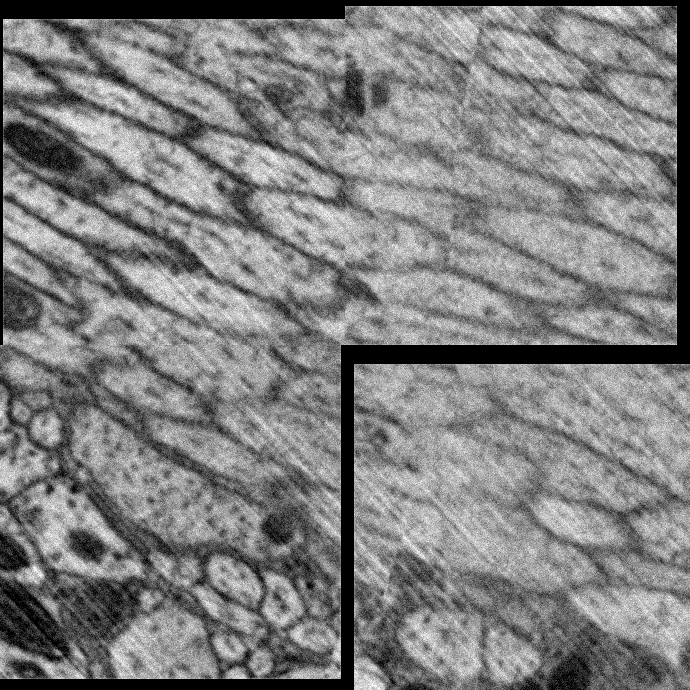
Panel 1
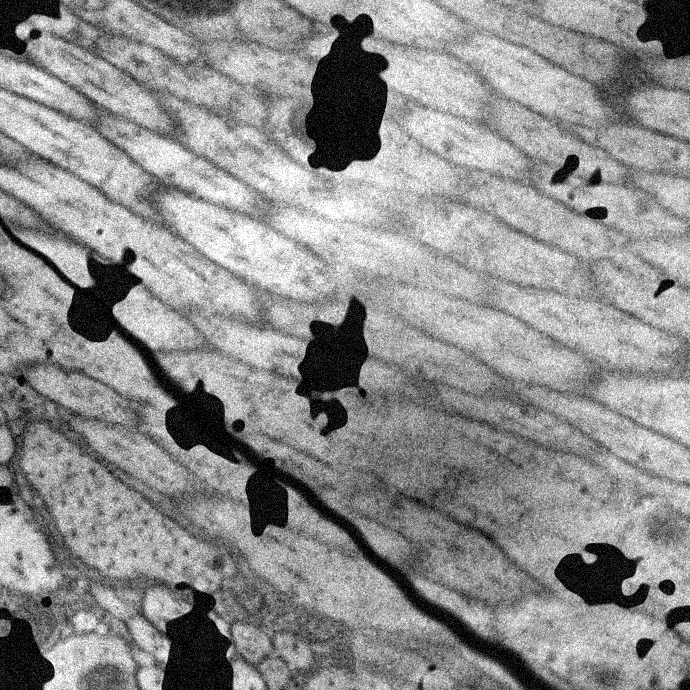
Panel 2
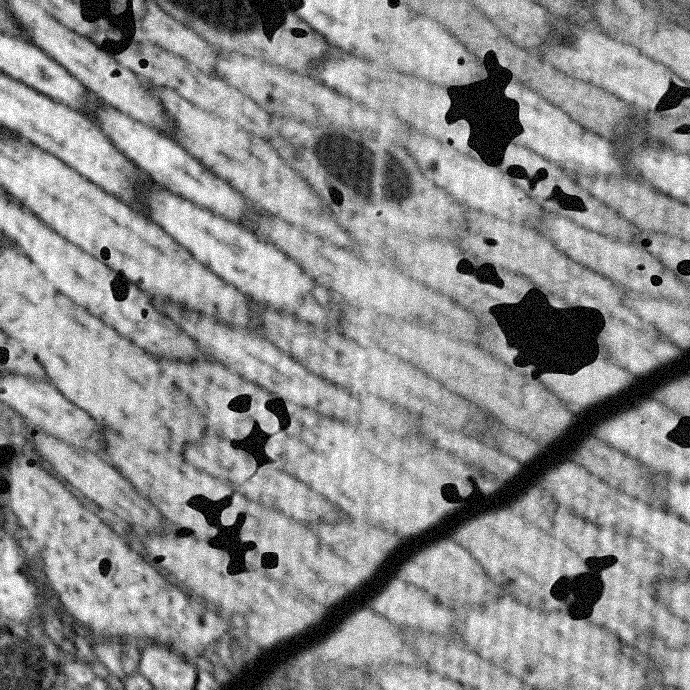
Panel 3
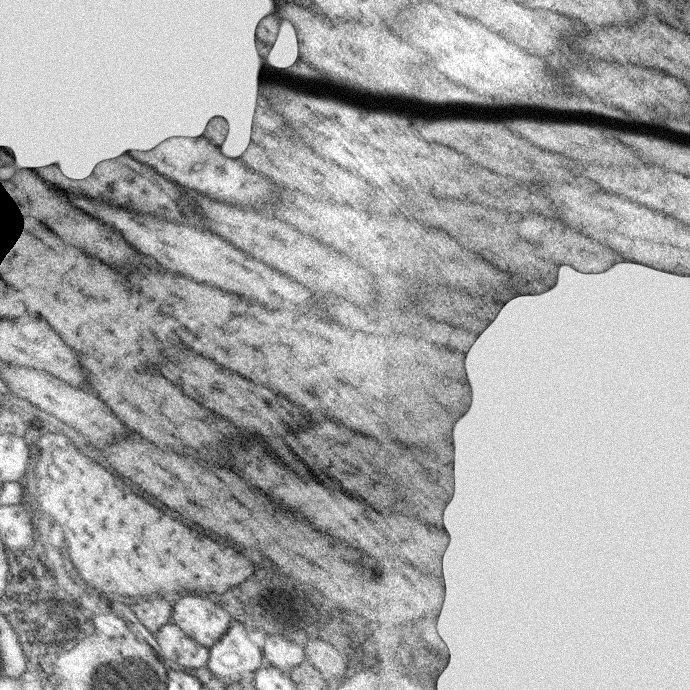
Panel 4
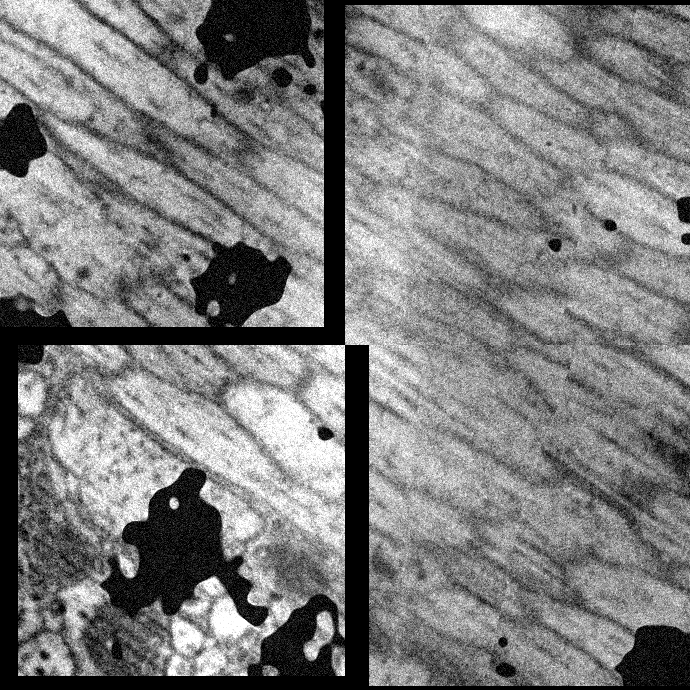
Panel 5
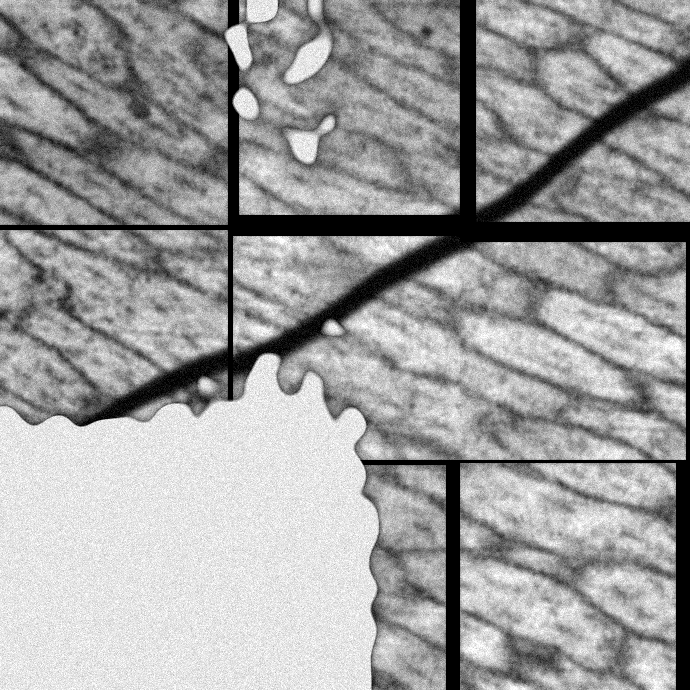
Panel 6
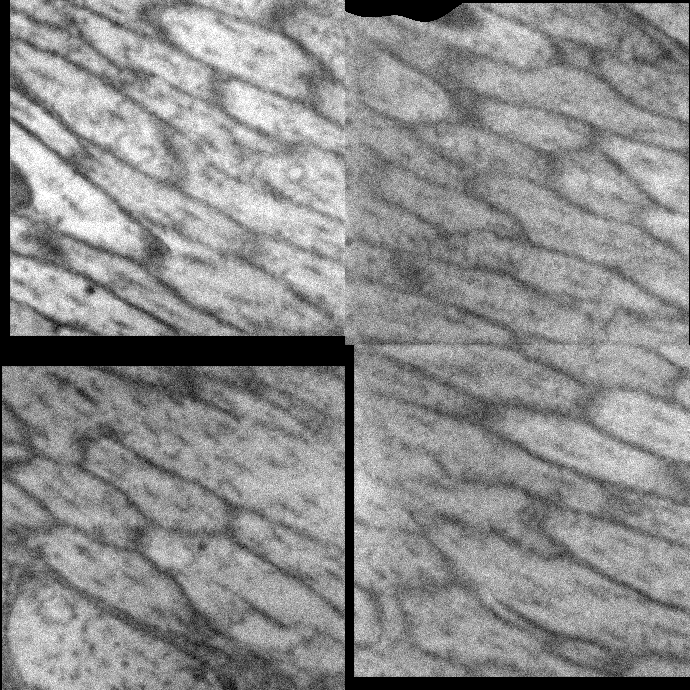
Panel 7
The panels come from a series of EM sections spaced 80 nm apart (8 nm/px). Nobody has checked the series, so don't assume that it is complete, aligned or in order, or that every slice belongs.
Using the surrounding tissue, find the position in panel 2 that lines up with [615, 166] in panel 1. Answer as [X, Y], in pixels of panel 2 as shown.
[566, 273]

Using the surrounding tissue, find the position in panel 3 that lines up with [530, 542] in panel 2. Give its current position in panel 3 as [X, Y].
[508, 556]

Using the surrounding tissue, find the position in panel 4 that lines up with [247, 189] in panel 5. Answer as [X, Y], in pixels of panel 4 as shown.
[241, 221]

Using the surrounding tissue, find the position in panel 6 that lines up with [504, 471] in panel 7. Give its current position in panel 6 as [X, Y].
[429, 357]

